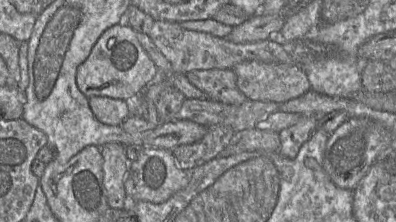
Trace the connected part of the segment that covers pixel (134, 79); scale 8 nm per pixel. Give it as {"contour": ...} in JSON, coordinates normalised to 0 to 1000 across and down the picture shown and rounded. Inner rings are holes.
{"contour":[[[295,108],[255,153],[220,266],[197,297],[192,383],[220,441],[258,432],[338,450],[396,360],[399,333],[396,302],[348,185],[343,140],[323,108]]]}

